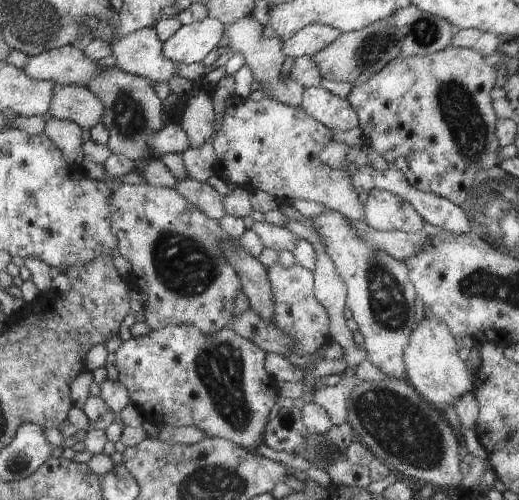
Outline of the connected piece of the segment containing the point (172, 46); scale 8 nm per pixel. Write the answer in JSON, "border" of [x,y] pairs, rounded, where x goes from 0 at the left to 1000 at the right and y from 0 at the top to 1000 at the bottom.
{"border":[[[405,34],[349,52],[329,76],[312,84],[310,112],[341,130],[383,126],[420,94],[434,70],[430,56],[422,40]]]}

